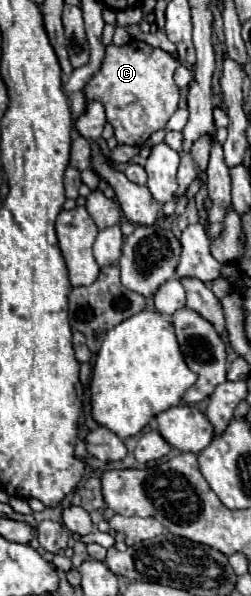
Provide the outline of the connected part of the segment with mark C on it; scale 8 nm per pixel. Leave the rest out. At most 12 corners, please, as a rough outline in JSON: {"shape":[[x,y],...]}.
{"shape":[[140,40],[110,44],[88,100],[118,144],[166,128],[178,58]]}

